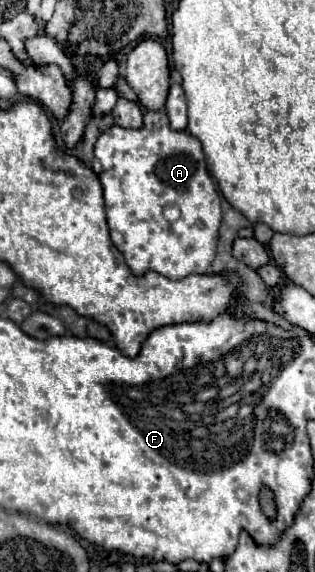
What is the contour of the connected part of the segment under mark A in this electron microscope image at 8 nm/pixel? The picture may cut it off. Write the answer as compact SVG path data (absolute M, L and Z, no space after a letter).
M144 110L144 126L140 130L126 130L120 126L112 126L96 140L94 152L96 160L102 164L100 184L104 192L110 236L114 246L124 254L132 274L142 276L152 270L170 280L180 280L190 274L208 274L216 254L222 214L220 214L220 196L206 170L202 144L198 142L198 138L194 138L190 132L184 130L182 132L172 130L164 110L158 112Z

